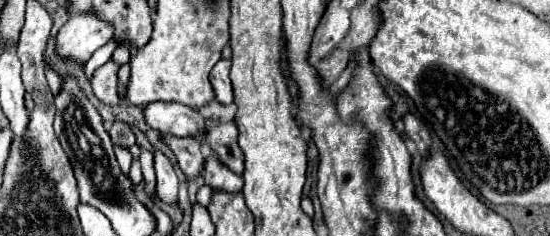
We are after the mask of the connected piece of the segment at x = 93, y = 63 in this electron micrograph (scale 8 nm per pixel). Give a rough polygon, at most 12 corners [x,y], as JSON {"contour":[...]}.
{"contour":[[111,37],[87,61],[85,73],[89,79],[97,67],[111,59],[119,41]]}

